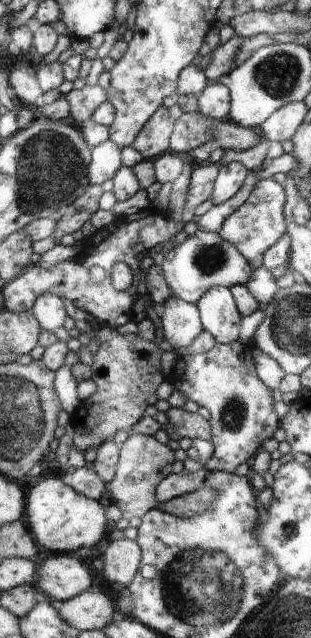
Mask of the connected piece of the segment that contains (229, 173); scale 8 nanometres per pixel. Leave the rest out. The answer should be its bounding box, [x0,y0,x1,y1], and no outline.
[212,163,251,206]

